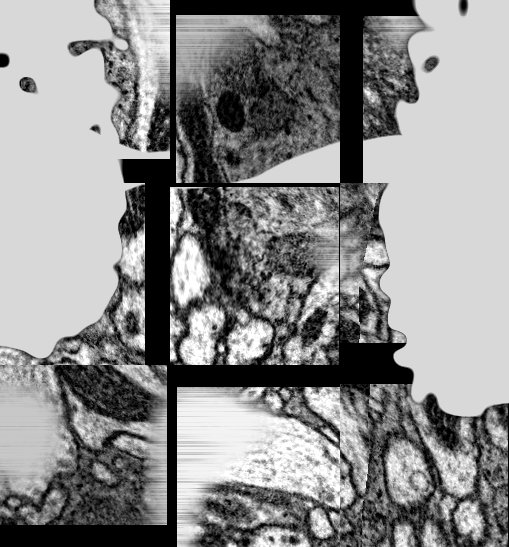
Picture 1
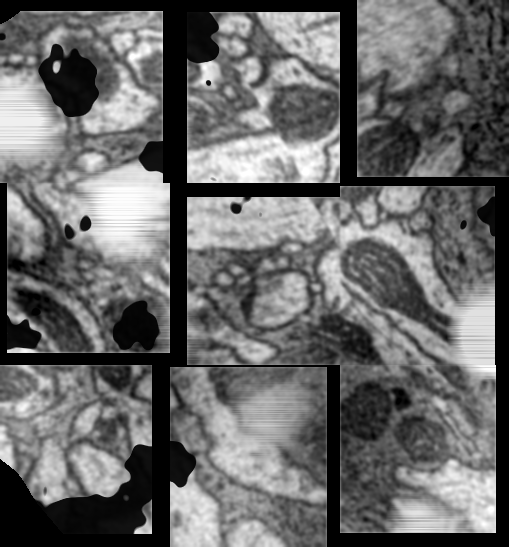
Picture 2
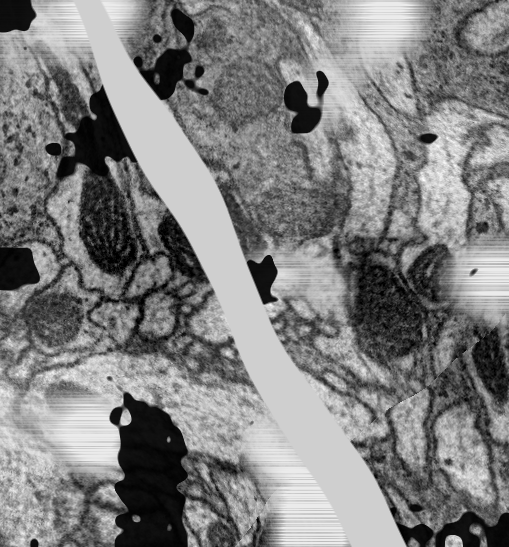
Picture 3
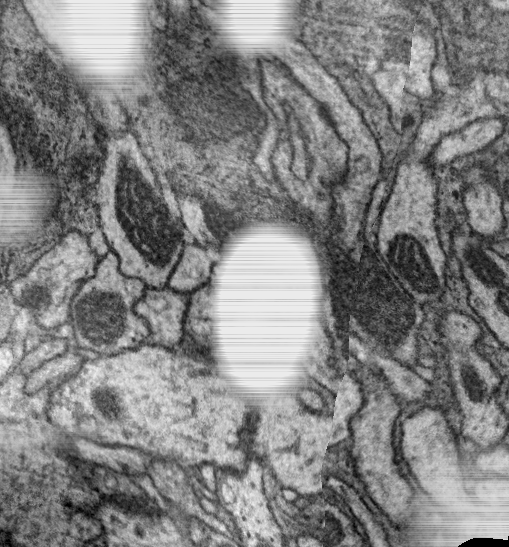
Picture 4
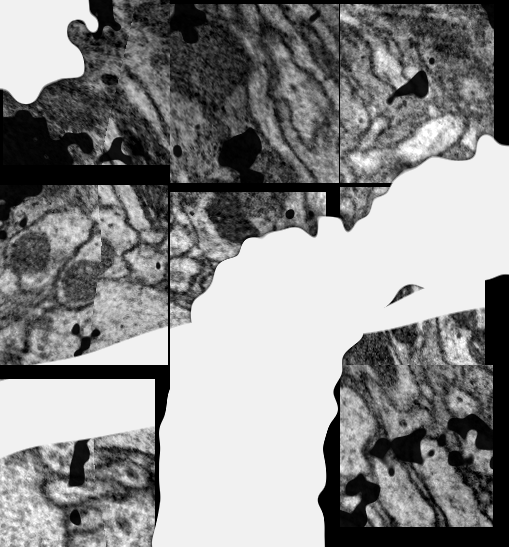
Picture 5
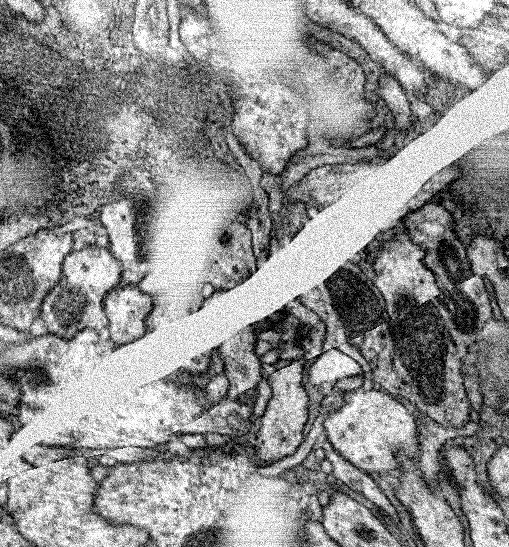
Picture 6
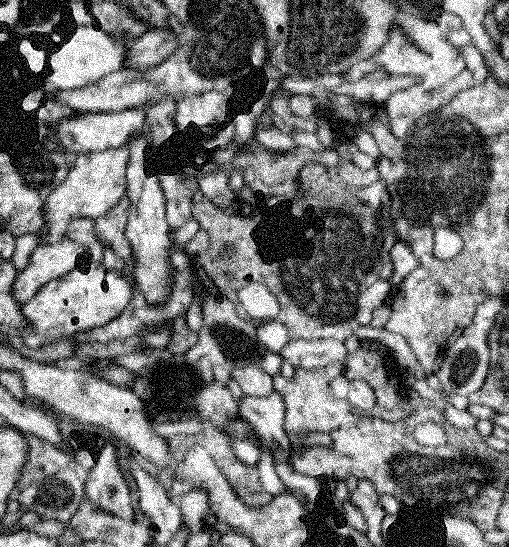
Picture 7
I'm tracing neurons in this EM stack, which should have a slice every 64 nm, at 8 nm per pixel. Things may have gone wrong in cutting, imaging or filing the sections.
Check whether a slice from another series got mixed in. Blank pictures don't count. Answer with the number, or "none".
7

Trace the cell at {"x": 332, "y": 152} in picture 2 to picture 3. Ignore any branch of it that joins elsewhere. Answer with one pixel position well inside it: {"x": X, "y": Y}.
{"x": 65, "y": 358}

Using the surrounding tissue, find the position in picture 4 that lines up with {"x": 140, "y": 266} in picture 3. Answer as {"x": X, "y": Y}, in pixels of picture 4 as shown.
{"x": 183, "y": 244}

